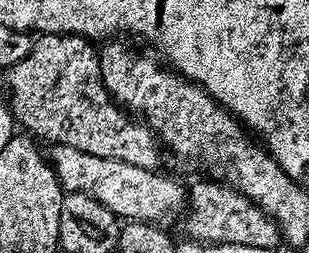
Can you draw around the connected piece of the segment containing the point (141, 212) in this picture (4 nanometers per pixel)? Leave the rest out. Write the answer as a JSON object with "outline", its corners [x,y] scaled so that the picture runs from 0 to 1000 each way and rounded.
{"outline":[[[197,565],[159,577],[149,628],[184,700],[201,696],[201,739],[210,759],[249,755],[343,810],[379,858],[401,874],[515,885],[540,850],[592,822],[602,802],[599,743],[583,743],[557,708],[505,692],[502,672],[476,676],[440,652],[421,652],[392,628],[304,621],[304,605],[265,605]]]}

